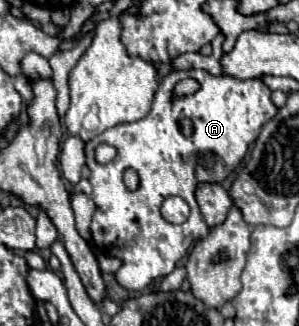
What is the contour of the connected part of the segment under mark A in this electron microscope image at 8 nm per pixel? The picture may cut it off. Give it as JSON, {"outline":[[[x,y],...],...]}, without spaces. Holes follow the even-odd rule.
{"outline":[[[195,68],[175,70],[159,82],[159,88],[157,88],[155,100],[153,100],[153,108],[143,120],[137,120],[131,124],[119,124],[117,128],[109,128],[85,144],[87,166],[91,170],[89,182],[93,186],[91,200],[95,202],[91,236],[101,252],[121,260],[121,266],[115,272],[115,278],[125,290],[129,290],[129,292],[147,290],[153,282],[157,282],[159,278],[165,278],[167,274],[171,274],[175,270],[177,262],[183,256],[187,256],[187,252],[195,240],[209,234],[209,226],[205,224],[201,210],[199,210],[199,204],[195,200],[197,186],[203,182],[223,182],[243,162],[249,146],[257,140],[261,128],[275,114],[277,114],[277,106],[271,102],[271,90],[257,78],[255,80],[239,80],[233,76],[211,76],[209,72],[195,70]],[[183,78],[199,80],[201,88],[193,96],[183,96],[179,100],[173,100],[173,86]],[[181,118],[191,118],[193,136],[187,138],[181,134],[181,130],[179,130]],[[101,142],[117,148],[115,160],[105,164],[105,166],[97,164],[93,158],[93,150]],[[127,168],[133,168],[139,174],[137,190],[129,190],[123,182],[123,172]],[[167,196],[181,196],[189,204],[191,214],[189,214],[189,220],[185,224],[175,226],[175,224],[169,224],[165,218],[161,218],[159,208]]]}

